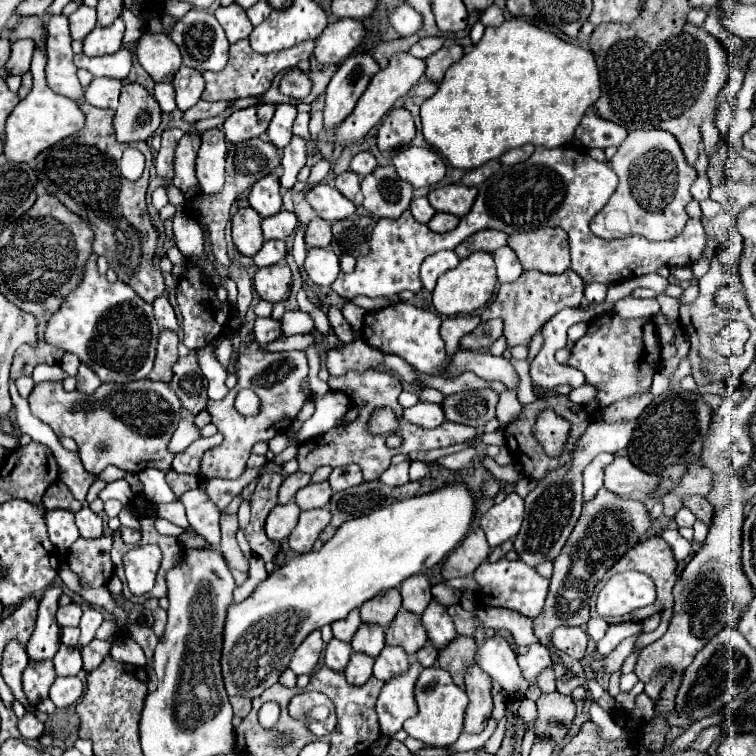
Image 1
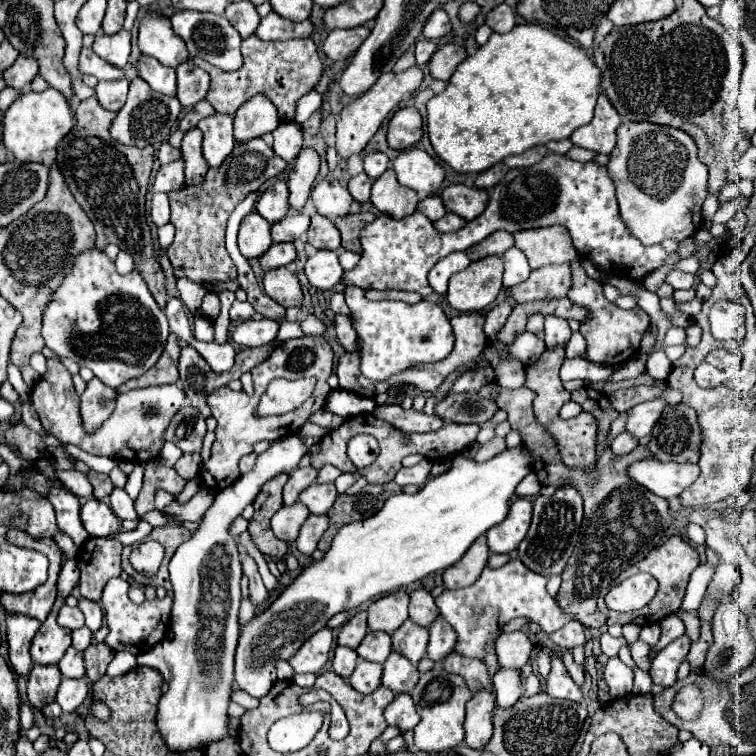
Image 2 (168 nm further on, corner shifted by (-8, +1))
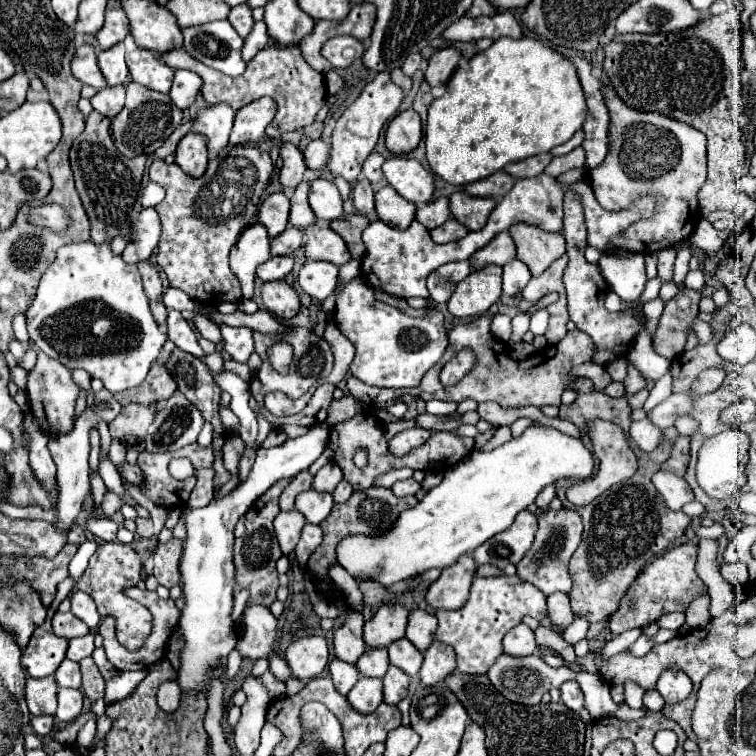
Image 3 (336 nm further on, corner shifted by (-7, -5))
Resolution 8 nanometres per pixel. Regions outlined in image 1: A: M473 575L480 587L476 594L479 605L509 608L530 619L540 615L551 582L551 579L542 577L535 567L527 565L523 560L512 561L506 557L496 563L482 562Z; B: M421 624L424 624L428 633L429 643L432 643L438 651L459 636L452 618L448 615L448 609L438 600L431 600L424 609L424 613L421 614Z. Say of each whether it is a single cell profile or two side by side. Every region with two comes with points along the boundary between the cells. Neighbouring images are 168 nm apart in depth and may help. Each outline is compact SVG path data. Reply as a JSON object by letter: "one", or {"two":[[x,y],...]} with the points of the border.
{"A":"one","B":"one"}

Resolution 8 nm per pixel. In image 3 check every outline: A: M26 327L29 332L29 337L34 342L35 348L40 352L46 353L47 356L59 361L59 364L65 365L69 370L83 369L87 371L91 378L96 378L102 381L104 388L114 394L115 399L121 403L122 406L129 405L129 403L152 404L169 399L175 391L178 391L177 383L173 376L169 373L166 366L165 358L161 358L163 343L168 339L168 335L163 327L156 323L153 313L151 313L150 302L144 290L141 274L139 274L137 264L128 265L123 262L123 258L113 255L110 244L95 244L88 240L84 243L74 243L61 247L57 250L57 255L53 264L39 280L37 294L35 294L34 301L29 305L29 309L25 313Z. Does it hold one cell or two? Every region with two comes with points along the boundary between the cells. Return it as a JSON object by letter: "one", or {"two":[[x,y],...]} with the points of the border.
{"A":{"two":[[161,358],[150,367],[146,376],[138,384],[113,393]]}}

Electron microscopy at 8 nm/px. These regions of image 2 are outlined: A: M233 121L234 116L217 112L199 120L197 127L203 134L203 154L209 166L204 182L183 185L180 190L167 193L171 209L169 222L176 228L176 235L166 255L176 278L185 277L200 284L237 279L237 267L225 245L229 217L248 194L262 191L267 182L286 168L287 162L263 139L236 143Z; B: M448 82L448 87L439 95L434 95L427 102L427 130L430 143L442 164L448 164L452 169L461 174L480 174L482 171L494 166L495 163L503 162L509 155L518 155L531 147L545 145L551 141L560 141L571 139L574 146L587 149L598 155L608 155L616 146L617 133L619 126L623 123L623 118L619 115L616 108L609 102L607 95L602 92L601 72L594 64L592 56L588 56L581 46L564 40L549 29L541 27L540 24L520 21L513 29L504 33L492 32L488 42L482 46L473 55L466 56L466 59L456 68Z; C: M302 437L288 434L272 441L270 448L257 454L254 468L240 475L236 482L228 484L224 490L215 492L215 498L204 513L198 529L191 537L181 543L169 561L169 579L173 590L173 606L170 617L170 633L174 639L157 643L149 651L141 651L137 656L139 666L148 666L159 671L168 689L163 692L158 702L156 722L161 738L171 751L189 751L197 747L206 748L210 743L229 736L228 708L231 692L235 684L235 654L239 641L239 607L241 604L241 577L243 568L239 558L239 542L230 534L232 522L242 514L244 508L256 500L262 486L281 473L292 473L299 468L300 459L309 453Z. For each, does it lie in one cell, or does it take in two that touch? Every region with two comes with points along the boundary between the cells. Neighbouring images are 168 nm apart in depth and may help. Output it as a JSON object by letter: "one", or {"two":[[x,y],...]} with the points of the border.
{"A":{"two":[[236,143],[219,165],[209,168]]},"B":{"two":[[601,91],[596,99],[592,117],[586,124],[576,128],[569,135],[569,138]]},"C":"one"}

